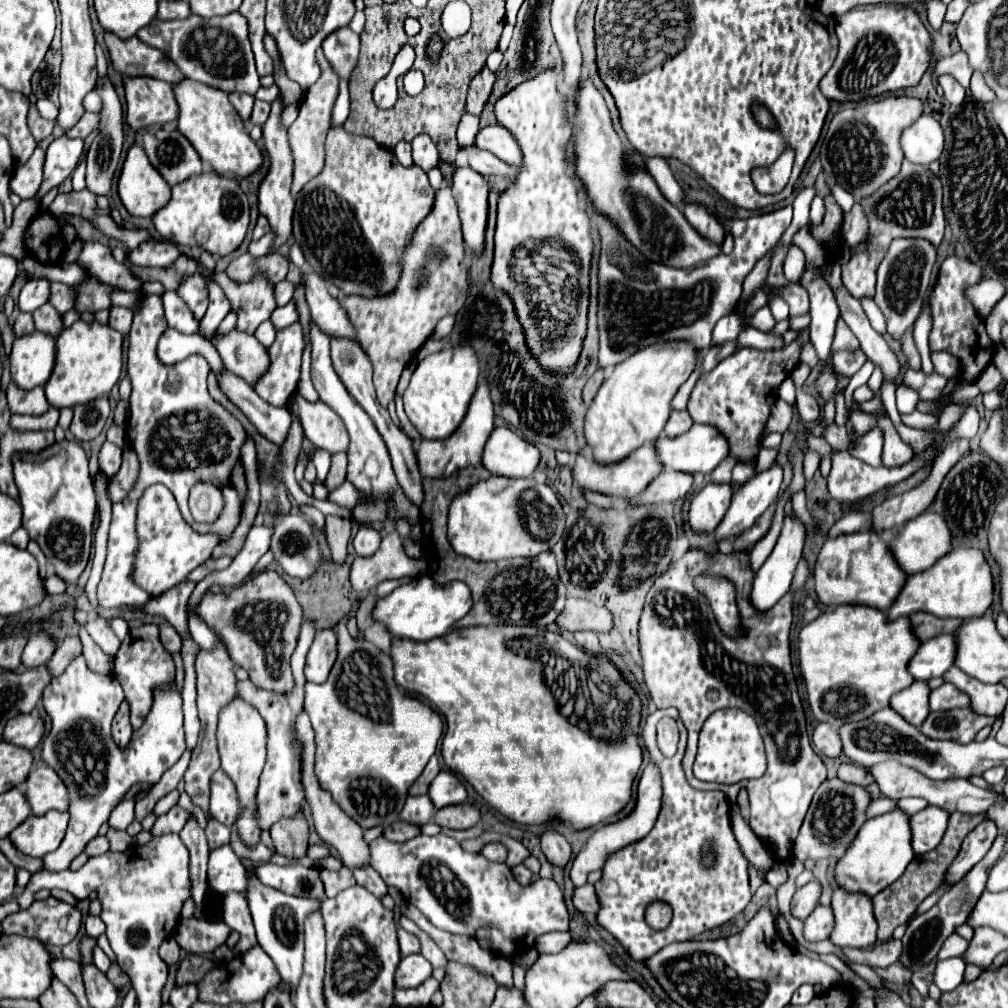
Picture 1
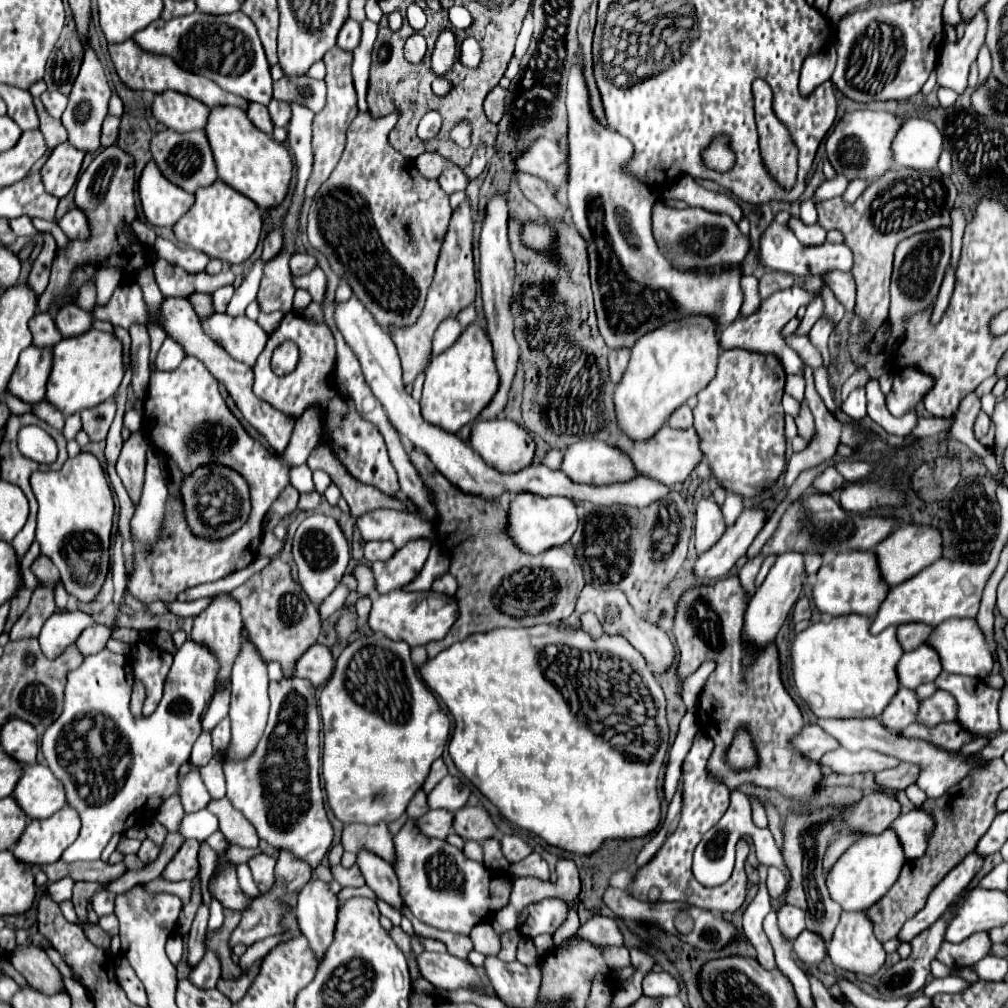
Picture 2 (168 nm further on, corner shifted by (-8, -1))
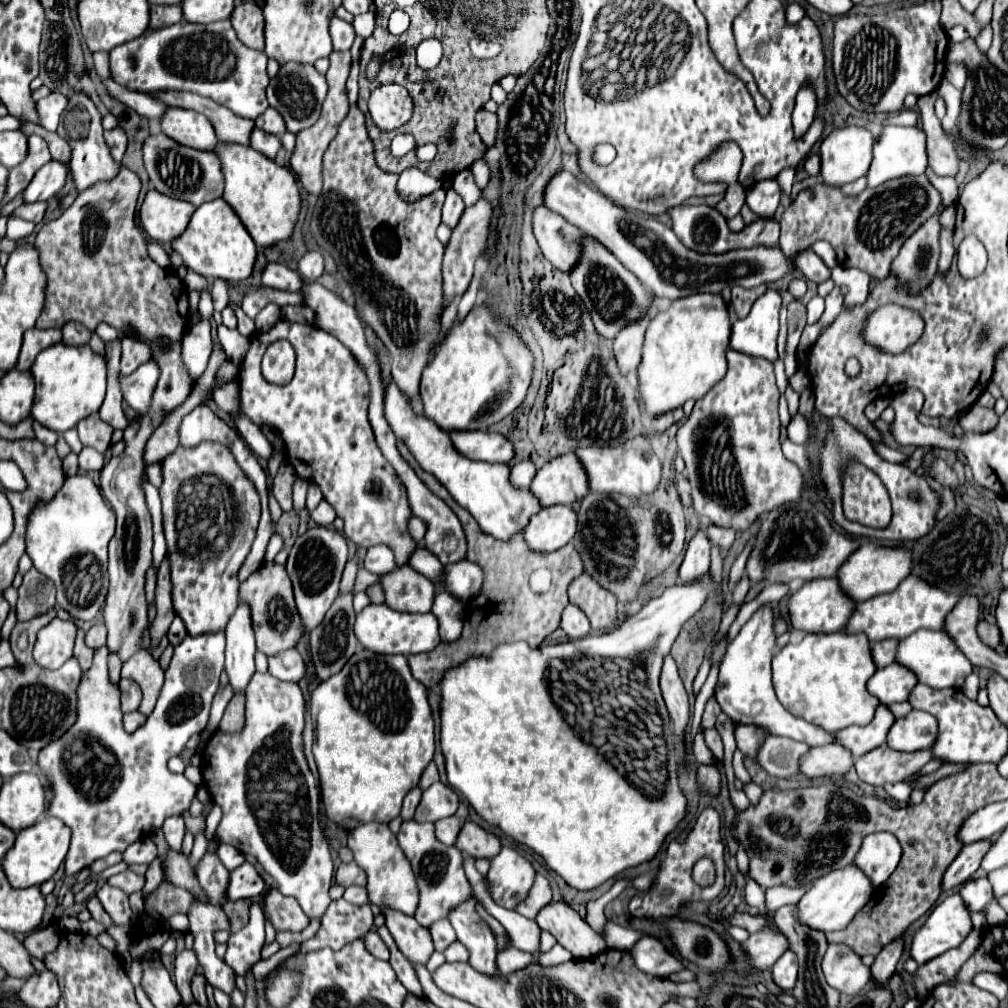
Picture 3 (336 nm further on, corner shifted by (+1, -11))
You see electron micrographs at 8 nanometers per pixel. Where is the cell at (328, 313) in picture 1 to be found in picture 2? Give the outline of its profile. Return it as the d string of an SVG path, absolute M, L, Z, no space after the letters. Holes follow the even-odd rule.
M351 297L345 303L335 303L335 321L339 331L343 333L345 341L351 345L355 355L359 357L363 365L363 375L373 389L375 397L381 401L389 421L393 427L399 431L399 435L407 441L411 441L415 447L423 449L427 457L433 461L433 465L459 489L467 493L479 493L479 497L487 499L497 499L503 493L535 493L539 497L567 497L573 501L591 501L595 505L611 505L611 503L625 503L633 507L647 507L653 501L665 497L669 489L657 481L639 477L631 479L625 483L613 483L613 485L603 485L603 487L593 487L593 485L577 485L567 475L561 471L551 471L545 465L529 465L527 469L521 469L519 473L499 473L497 469L491 469L457 433L447 433L443 429L437 429L435 425L427 423L421 415L421 405L411 397L411 393L405 391L403 385L403 371L401 371L401 361L395 349L395 343L391 343L391 337L387 331L383 331L377 321L367 313L363 303L357 297Z

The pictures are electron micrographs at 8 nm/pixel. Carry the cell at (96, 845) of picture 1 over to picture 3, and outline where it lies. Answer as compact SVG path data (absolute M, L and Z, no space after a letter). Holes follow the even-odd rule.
M142 837L140 841L134 841L132 845L128 845L128 849L124 851L124 863L150 863L152 859L156 859L158 849L154 845L154 841L150 837Z

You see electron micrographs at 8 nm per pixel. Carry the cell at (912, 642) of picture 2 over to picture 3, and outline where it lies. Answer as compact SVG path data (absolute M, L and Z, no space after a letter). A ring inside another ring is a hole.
M884 639L882 643L872 643L872 657L878 669L894 663L898 649L898 639Z

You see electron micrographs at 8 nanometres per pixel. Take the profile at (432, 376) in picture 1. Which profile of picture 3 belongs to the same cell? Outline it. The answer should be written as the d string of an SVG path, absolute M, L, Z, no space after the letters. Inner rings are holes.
M476 305L476 309L460 325L450 329L446 339L436 349L434 359L424 367L420 379L420 401L424 405L424 415L444 431L486 431L524 401L530 379L532 355L528 347L508 325L500 323L494 313L490 313L484 305Z

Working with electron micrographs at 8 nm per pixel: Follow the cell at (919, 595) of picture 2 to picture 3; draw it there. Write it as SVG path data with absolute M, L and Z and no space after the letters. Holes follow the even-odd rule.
M910 575L892 593L882 593L868 601L858 603L854 615L846 625L846 633L864 633L874 643L890 637L906 639L918 629L944 629L946 615L954 609L958 601L960 599L956 595L946 593L942 587L930 585L922 577Z

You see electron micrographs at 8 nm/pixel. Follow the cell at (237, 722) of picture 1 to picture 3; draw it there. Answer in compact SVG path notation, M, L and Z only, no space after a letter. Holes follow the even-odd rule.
M240 605L226 625L226 673L234 693L246 693L246 687L256 673L254 655L256 645L250 613Z

